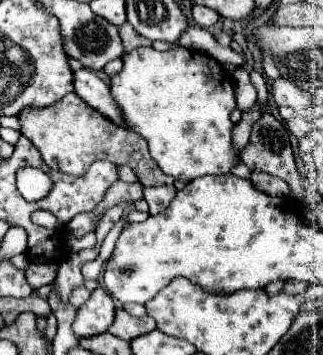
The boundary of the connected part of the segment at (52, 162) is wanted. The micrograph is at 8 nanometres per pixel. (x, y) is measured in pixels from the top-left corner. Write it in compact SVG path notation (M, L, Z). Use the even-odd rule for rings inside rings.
M68 93L62 101L58 101L58 105L46 109L30 109L30 113L22 113L22 117L18 119L22 123L22 135L26 135L38 147L42 159L50 169L58 169L66 175L80 177L88 171L88 167L94 161L106 159L114 165L132 167L132 171L138 175L144 187L174 183L174 177L164 175L158 169L158 165L152 163L152 157L148 153L148 143L142 135L114 125L110 119L102 117L102 113L98 113L86 101L82 101L76 93ZM152 165L154 165L154 175L152 175Z

